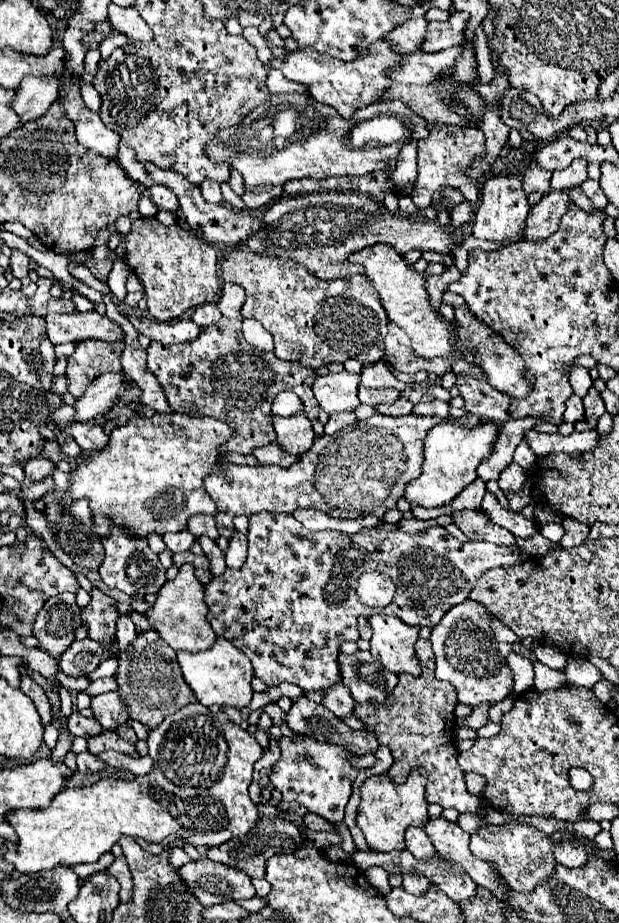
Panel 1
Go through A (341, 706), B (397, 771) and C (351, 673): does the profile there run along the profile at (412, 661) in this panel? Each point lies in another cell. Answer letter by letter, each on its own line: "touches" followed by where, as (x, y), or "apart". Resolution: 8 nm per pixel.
A: apart
B: touches (418, 659)
C: touches (382, 664)

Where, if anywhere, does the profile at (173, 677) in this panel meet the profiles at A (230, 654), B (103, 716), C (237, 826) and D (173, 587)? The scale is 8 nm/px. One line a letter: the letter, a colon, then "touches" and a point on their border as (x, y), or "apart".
A: touches (184, 678)
B: touches (124, 703)
C: touches (172, 714)
D: touches (164, 640)

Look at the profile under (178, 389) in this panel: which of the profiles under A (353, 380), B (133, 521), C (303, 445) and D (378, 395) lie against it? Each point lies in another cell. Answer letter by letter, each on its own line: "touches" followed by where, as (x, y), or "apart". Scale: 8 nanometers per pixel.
A: touches (313, 394)
B: touches (213, 418)
C: touches (271, 422)
D: apart

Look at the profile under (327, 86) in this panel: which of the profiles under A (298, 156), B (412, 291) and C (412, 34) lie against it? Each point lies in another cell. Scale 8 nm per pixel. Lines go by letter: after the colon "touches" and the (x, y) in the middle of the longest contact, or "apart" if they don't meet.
A: touches (327, 105)
B: apart
C: touches (390, 46)

